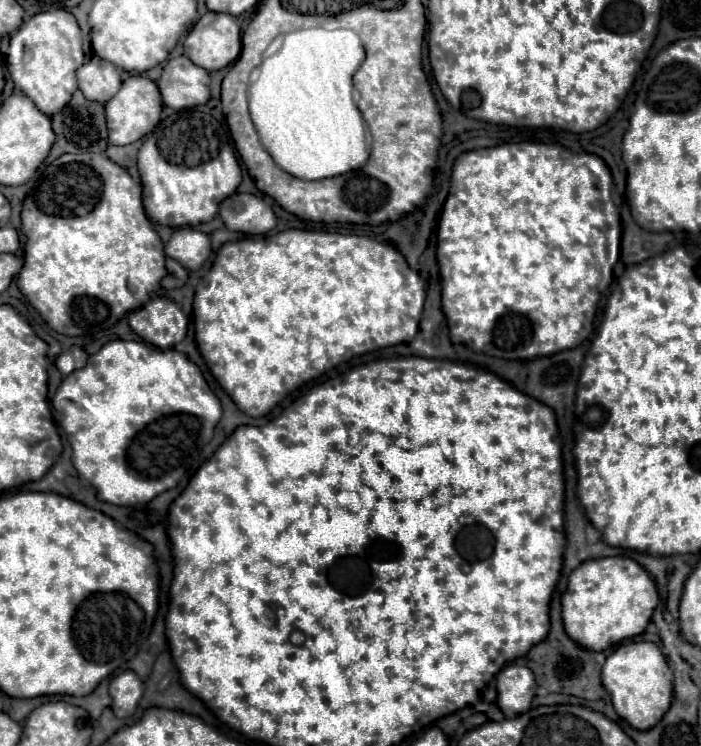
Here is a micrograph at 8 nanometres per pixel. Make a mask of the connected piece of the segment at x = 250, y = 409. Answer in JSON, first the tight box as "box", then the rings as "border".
{"box":[193,230,425,418],"border":[[[285,230],[277,234],[246,237],[242,240],[227,242],[219,248],[215,266],[197,286],[193,300],[193,316],[195,316],[195,340],[201,356],[205,358],[209,370],[221,384],[221,388],[233,398],[241,412],[253,418],[261,418],[269,414],[285,396],[301,388],[303,384],[319,378],[327,370],[335,368],[341,362],[351,360],[353,356],[361,356],[379,348],[395,346],[401,342],[411,342],[419,330],[419,310],[423,312],[425,302],[425,284],[417,272],[413,272],[405,258],[390,243],[377,242],[367,236],[340,234],[324,230]]]}

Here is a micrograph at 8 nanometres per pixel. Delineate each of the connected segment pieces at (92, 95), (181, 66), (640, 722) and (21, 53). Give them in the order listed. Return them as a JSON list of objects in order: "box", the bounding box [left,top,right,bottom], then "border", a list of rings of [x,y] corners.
[{"box":[79,56,119,104],"border":[[[93,56],[79,68],[79,90],[87,100],[105,104],[119,92],[119,88],[119,70],[109,60]]]},{"box":[157,56,209,110],"border":[[[187,56],[171,58],[157,80],[163,104],[173,110],[193,108],[209,100],[209,74]]]},{"box":[601,642,673,730],"border":[[[627,642],[619,646],[607,656],[601,680],[611,696],[615,712],[637,730],[655,726],[673,702],[673,672],[659,646],[653,642]]]},{"box":[6,8,81,116],"border":[[[63,8],[35,14],[10,37],[6,59],[8,74],[15,86],[23,90],[47,116],[53,116],[71,100],[77,90],[75,70],[81,64],[81,30],[75,16]]]}]

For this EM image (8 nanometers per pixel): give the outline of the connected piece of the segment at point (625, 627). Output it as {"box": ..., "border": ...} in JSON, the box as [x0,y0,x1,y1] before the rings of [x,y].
{"box":[561,556,659,652],"border":[[[613,556],[587,560],[575,568],[569,576],[561,604],[563,624],[569,638],[589,650],[603,652],[645,630],[655,606],[659,604],[659,594],[653,576],[649,576],[643,566],[631,558]]]}

